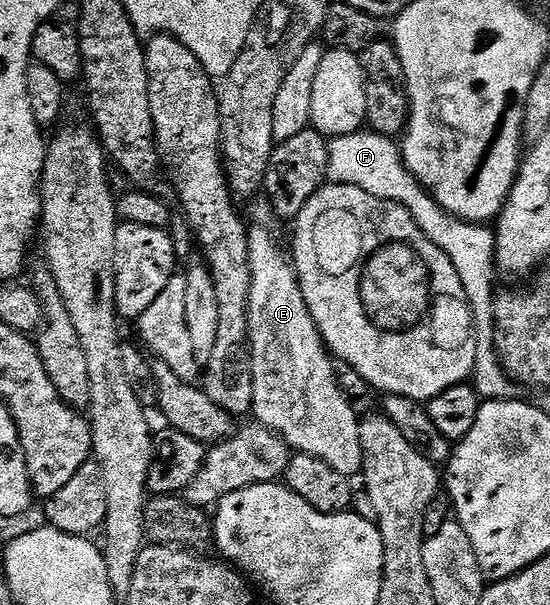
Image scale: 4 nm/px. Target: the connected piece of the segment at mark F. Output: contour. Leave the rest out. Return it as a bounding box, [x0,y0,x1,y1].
[327,131,513,400]

